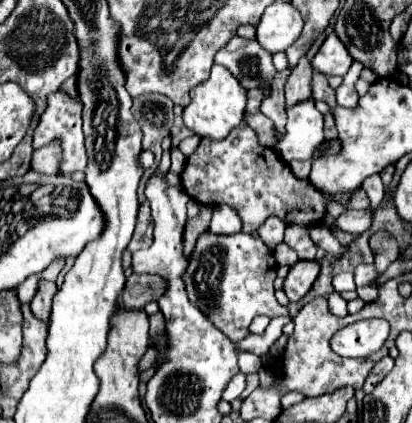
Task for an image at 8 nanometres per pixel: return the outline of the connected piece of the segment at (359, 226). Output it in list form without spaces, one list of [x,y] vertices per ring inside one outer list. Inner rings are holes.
[[[370,209],[350,211],[346,215],[340,215],[340,219],[336,219],[336,227],[346,231],[346,233],[360,235],[360,233],[364,233],[372,227],[372,219],[374,219],[374,215],[372,215]]]

